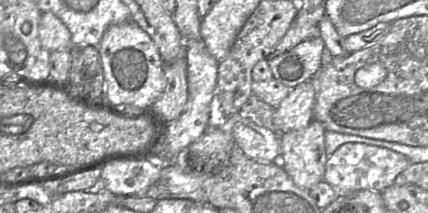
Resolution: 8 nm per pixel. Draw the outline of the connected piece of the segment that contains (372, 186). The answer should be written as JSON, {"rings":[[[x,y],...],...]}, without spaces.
{"rings":[[[345,143],[328,156],[323,181],[342,195],[353,195],[360,190],[382,192],[393,185],[395,178],[411,164],[406,156],[385,147]]]}

